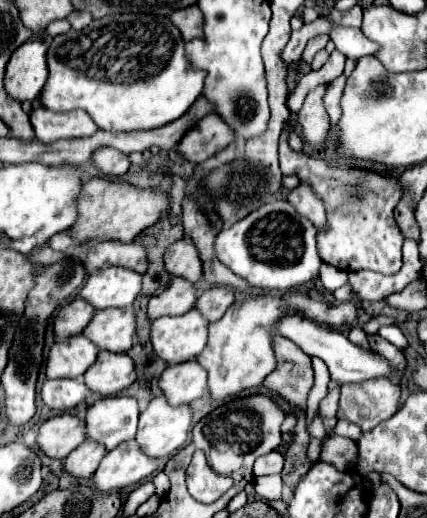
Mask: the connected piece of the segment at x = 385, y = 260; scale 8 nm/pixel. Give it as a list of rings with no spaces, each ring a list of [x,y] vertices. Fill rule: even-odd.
[[[288,121],[280,135],[280,169],[284,175],[298,175],[302,183],[308,183],[312,191],[324,201],[330,229],[318,233],[318,253],[324,263],[330,263],[342,271],[370,269],[384,275],[394,275],[402,267],[402,233],[396,229],[394,207],[400,199],[400,185],[396,179],[382,177],[378,173],[362,169],[334,167],[322,159],[306,153],[296,153],[288,145],[288,135],[294,131],[294,121]]]

